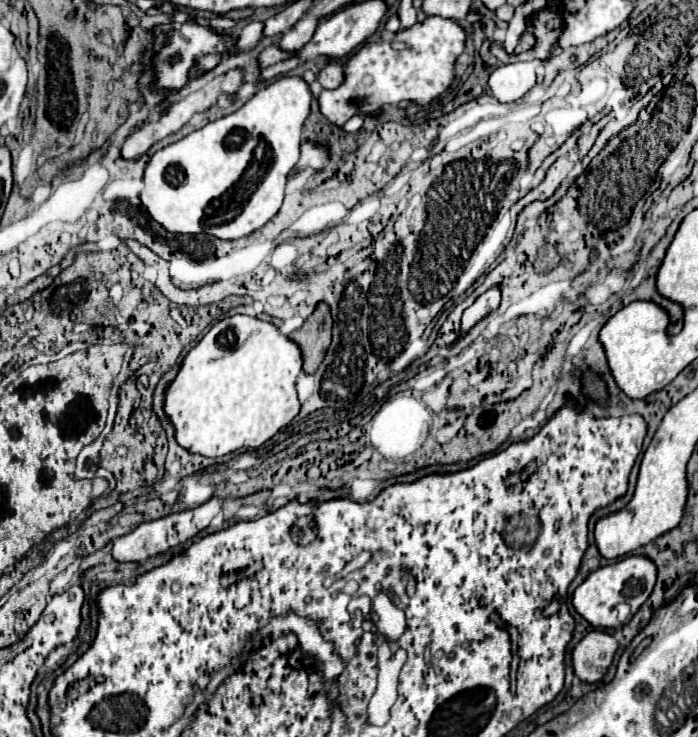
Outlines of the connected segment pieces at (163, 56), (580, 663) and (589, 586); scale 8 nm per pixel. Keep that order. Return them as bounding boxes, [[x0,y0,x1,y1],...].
[[154,22,236,88],[572,630,618,684],[574,556,658,628]]

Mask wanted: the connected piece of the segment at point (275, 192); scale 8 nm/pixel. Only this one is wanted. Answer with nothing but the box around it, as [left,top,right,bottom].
[142,76,310,240]

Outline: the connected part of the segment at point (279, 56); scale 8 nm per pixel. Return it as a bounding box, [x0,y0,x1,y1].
[258,46,292,68]

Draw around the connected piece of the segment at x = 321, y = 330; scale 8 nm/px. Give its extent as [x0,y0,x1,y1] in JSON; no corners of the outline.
[290,304,332,374]

